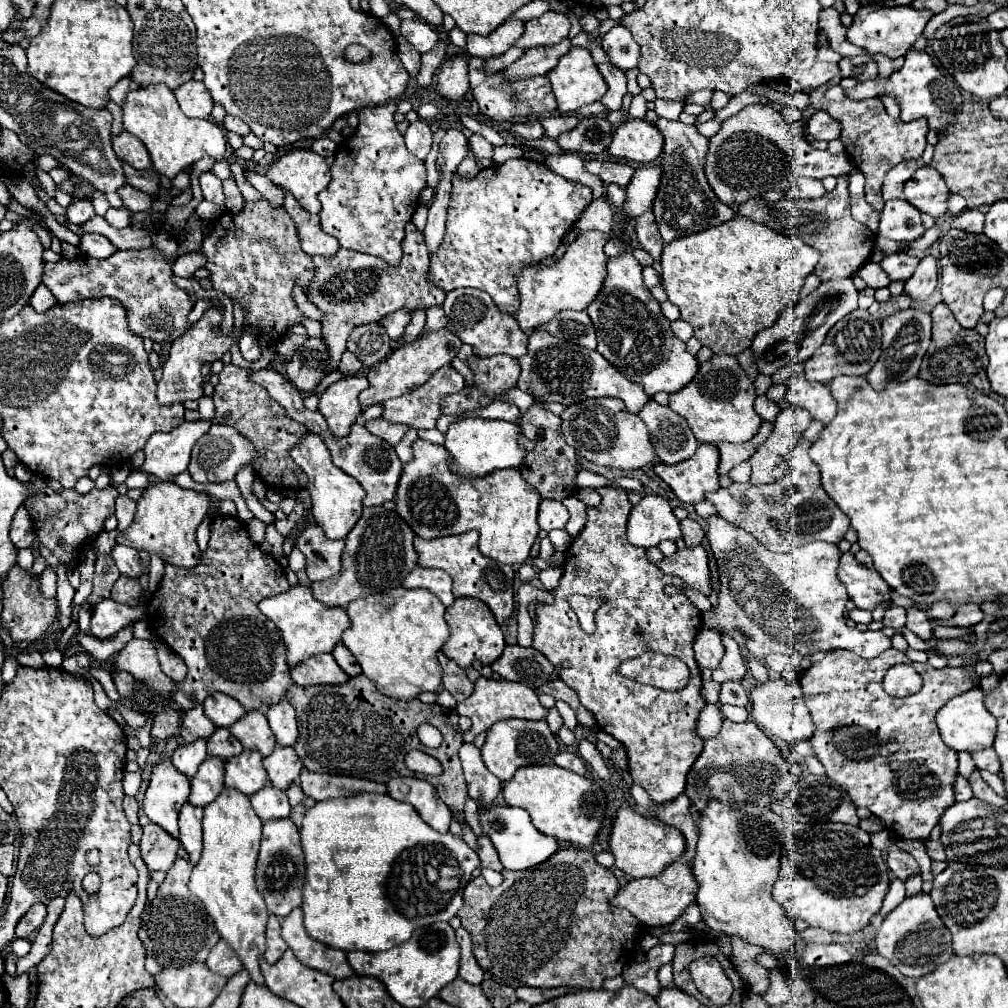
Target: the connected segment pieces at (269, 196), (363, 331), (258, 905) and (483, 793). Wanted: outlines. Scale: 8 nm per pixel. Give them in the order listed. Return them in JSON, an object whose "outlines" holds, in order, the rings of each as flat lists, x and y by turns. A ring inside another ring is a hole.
{"outlines":[[[257,172,249,173,246,176,247,181,257,189,273,207,280,207,283,204,283,190,272,183,265,175]],[[377,323,361,325,351,333,347,341,347,349,353,355,357,355,365,367,373,367,375,363,383,361,389,355,391,339,385,333,385,329,379,327]],[[225,787,215,801,203,809,203,853,193,867,189,889,203,903,221,937,233,945,243,967,255,983,263,983,259,957,265,953,267,907,255,889,255,861,261,843,261,819,245,793]],[[465,743,459,749,459,757,463,763,469,795,477,801,477,805,487,805,487,801,495,801,497,793,501,791,501,781,483,765,481,751,475,745]]]}

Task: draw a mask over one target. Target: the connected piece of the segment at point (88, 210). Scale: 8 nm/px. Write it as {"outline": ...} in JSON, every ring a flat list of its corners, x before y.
{"outline":[[73,199,71,205,67,207,67,217,71,223,75,225,81,225,83,221,89,221,91,217,95,215,93,211,93,205,91,205,91,199]]}

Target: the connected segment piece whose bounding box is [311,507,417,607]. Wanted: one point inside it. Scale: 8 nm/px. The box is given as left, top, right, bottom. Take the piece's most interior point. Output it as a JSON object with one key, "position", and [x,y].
{"position":[379,553]}

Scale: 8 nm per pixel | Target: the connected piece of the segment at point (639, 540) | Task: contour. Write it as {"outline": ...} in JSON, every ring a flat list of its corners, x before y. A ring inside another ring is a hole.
{"outline":[[645,495,639,505,631,509,627,523,627,539,635,547,655,547,663,539,681,539,679,519,673,515,667,499,659,495]]}

